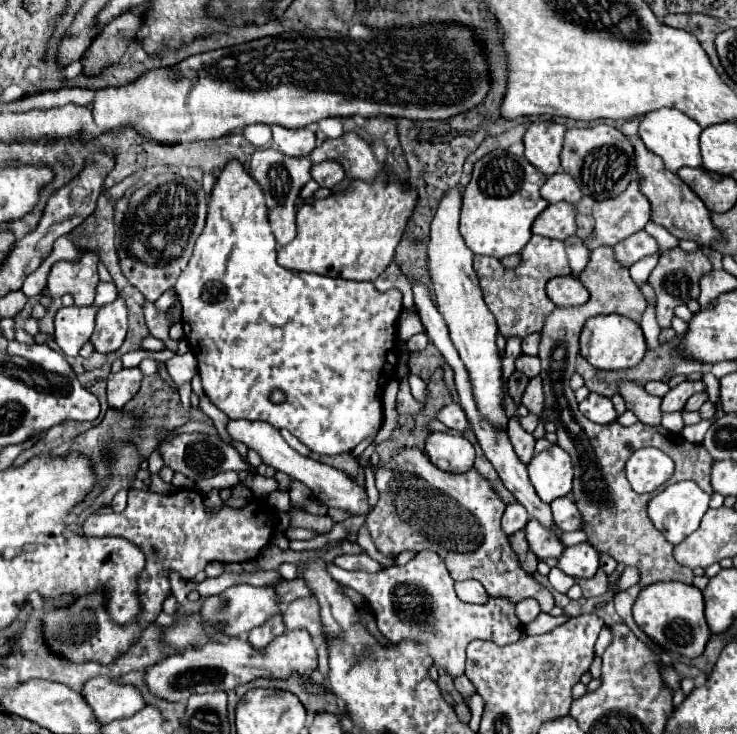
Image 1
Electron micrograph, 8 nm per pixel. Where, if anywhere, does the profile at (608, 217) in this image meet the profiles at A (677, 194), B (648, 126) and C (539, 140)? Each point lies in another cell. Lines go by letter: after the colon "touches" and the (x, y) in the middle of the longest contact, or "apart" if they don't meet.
A: touches (645, 197)
B: apart
C: apart

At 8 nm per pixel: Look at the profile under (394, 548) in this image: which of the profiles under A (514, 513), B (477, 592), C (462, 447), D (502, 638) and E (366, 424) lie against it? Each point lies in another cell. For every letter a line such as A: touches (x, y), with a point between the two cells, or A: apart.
A: touches (501, 525)
B: touches (478, 581)
C: touches (440, 468)
D: touches (441, 560)
E: apart

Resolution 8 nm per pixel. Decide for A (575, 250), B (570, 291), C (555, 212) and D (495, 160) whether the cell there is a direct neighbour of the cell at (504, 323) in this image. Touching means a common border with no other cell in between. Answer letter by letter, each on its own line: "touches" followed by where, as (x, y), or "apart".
A: touches (567, 257)
B: touches (547, 283)
C: touches (548, 237)
D: touches (488, 256)

